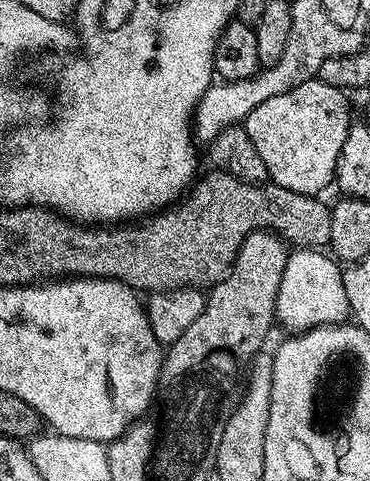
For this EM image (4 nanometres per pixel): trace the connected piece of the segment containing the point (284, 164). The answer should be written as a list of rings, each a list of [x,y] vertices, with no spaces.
[[[314,79],[259,103],[255,111],[245,116],[243,128],[263,158],[272,184],[310,195],[320,194],[320,189],[334,184],[337,160],[351,124],[349,101],[345,97],[348,96],[342,90]]]

